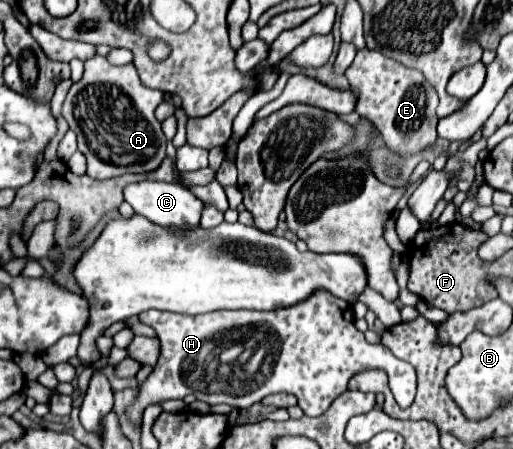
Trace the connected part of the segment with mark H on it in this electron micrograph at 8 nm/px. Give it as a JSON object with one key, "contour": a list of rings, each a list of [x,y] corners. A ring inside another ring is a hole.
{"contour":[[[314,292],[310,300],[302,300],[302,304],[294,304],[290,308],[276,308],[274,312],[258,312],[258,310],[218,310],[208,312],[202,316],[184,316],[174,312],[162,312],[162,310],[146,310],[140,316],[140,322],[146,326],[152,326],[158,332],[158,340],[162,344],[160,358],[152,370],[152,374],[140,384],[138,398],[126,408],[126,416],[134,426],[142,426],[142,414],[150,404],[160,404],[174,398],[184,398],[186,394],[194,394],[196,400],[202,400],[206,404],[230,404],[234,408],[250,408],[252,404],[260,402],[264,396],[274,392],[290,392],[298,398],[298,406],[304,410],[306,416],[320,416],[328,410],[328,406],[346,392],[348,380],[366,368],[382,368],[392,378],[392,390],[398,398],[400,408],[408,408],[416,394],[416,372],[410,364],[398,360],[392,356],[392,352],[380,344],[368,344],[364,334],[354,328],[354,314],[352,304],[338,300],[336,296],[330,296],[330,292]],[[244,340],[256,340],[258,346],[262,346],[264,362],[260,364],[258,372],[252,380],[240,380],[240,378],[222,378],[218,376],[220,368],[220,352],[224,348],[234,346],[236,342]]]}

